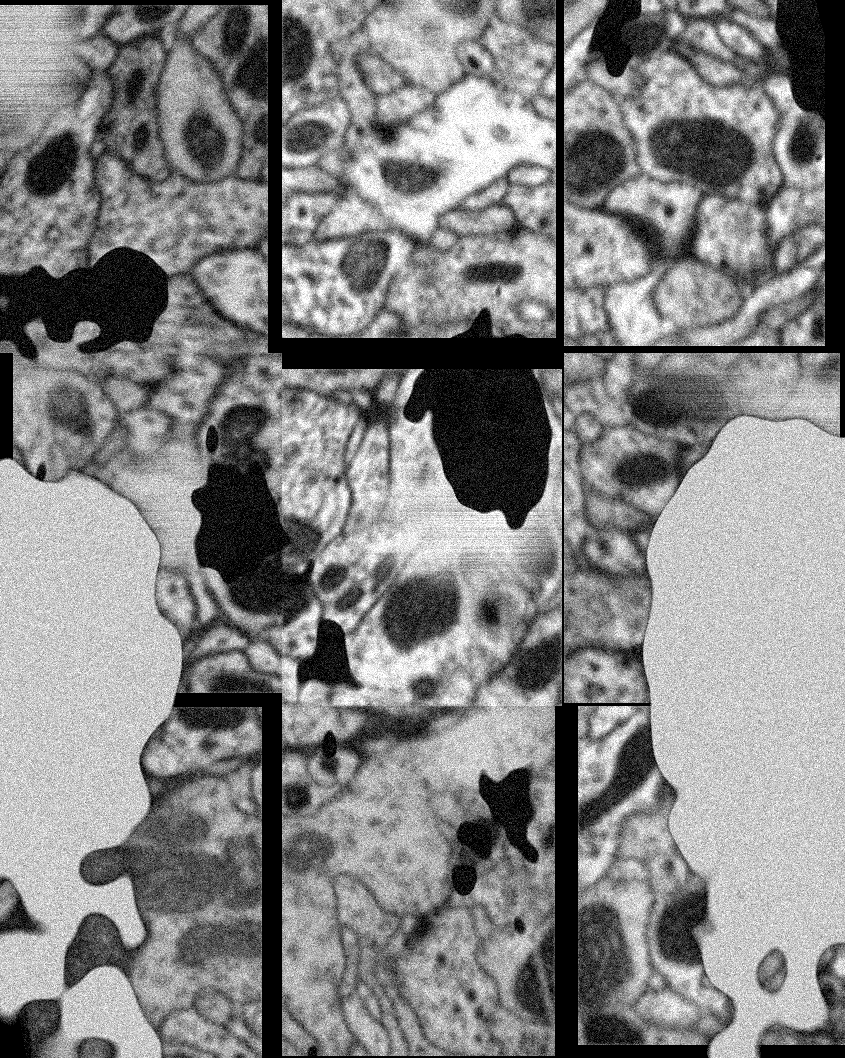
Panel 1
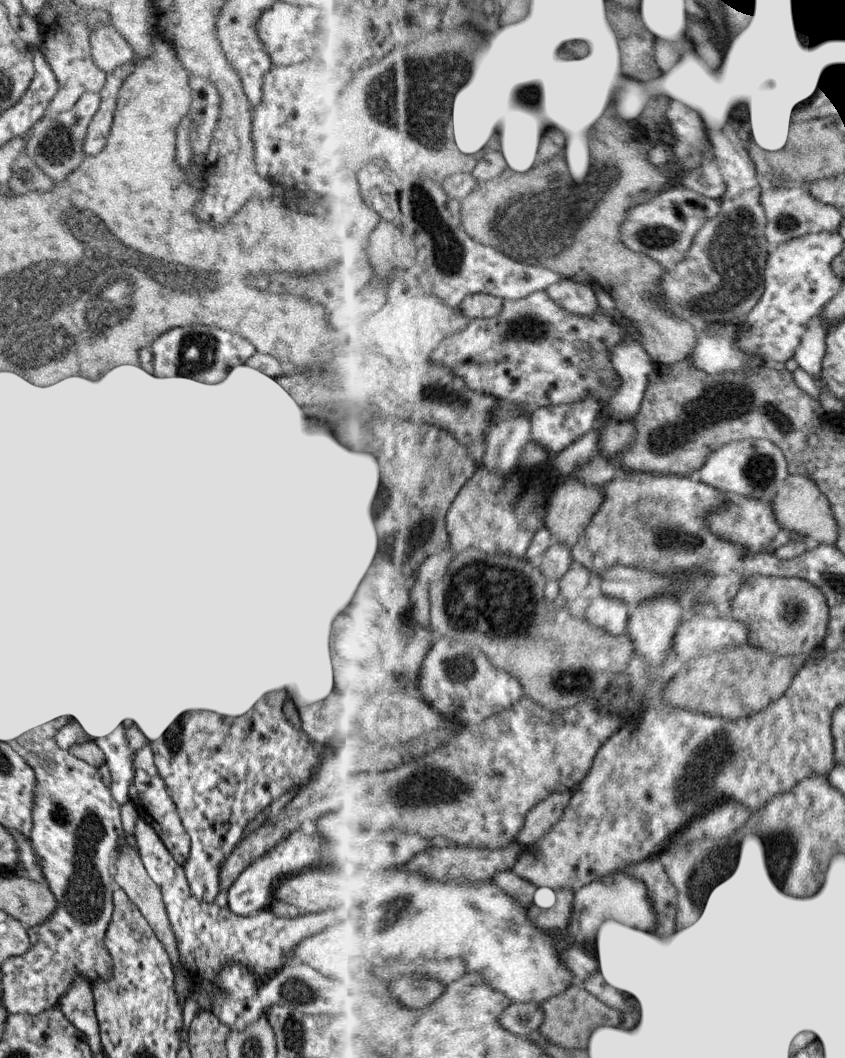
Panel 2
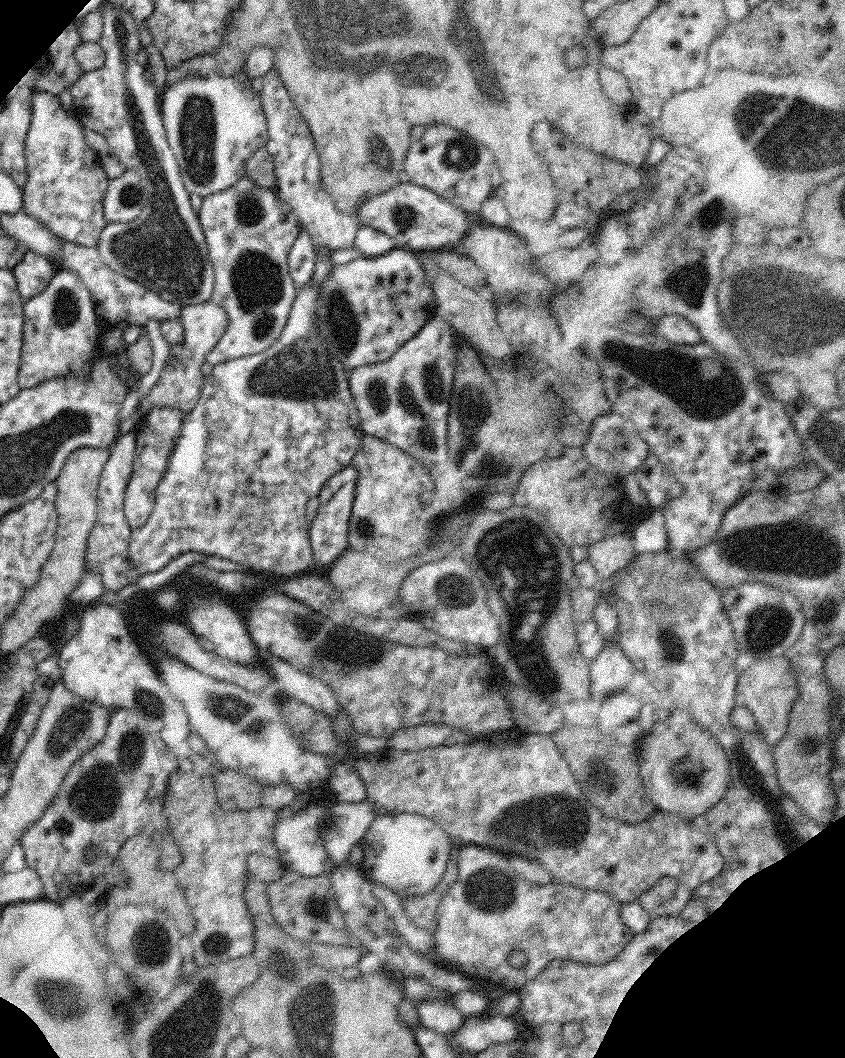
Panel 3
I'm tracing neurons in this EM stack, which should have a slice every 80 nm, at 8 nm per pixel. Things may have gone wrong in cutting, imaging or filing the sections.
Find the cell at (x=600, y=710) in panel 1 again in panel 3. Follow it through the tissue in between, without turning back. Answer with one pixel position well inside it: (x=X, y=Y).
(x=673, y=330)

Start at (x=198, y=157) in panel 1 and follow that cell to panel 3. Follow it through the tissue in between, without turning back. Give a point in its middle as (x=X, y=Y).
(x=66, y=727)

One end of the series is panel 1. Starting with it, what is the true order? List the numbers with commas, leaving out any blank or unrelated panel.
1, 2, 3

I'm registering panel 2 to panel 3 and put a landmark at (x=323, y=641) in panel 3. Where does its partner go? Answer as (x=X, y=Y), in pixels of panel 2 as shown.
(x=380, y=795)

